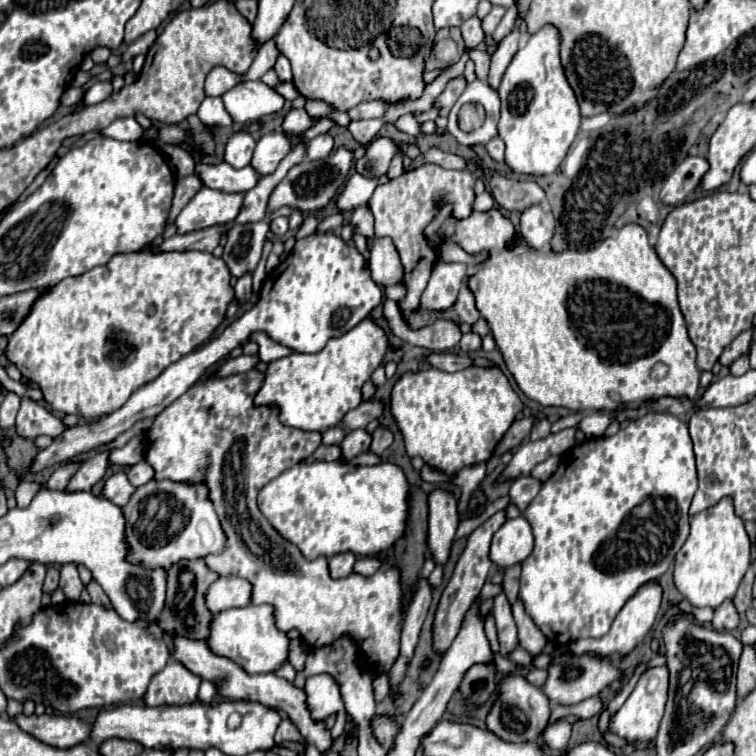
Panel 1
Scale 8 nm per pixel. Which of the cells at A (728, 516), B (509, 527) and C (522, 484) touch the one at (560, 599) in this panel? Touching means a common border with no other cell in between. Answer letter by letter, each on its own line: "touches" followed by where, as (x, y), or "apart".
A: touches (684, 540)
B: touches (533, 536)
C: touches (534, 497)

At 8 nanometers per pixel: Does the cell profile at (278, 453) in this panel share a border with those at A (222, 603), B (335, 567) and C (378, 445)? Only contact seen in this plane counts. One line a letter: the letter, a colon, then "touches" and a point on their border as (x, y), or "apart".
A: touches (244, 579)
B: touches (332, 576)
C: apart

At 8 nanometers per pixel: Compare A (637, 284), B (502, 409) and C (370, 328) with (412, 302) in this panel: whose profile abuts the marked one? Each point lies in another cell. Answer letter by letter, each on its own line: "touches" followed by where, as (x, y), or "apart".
A: touches (474, 298)
B: apart
C: apart

